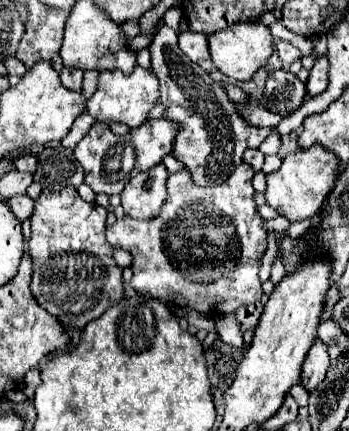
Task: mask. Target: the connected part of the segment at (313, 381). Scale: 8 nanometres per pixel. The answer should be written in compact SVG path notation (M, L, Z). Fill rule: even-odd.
M317 338L313 348L307 354L307 360L303 364L303 378L301 384L305 384L309 390L317 388L323 380L325 380L325 372L329 368L329 352L327 352L327 344L321 344L321 340Z

